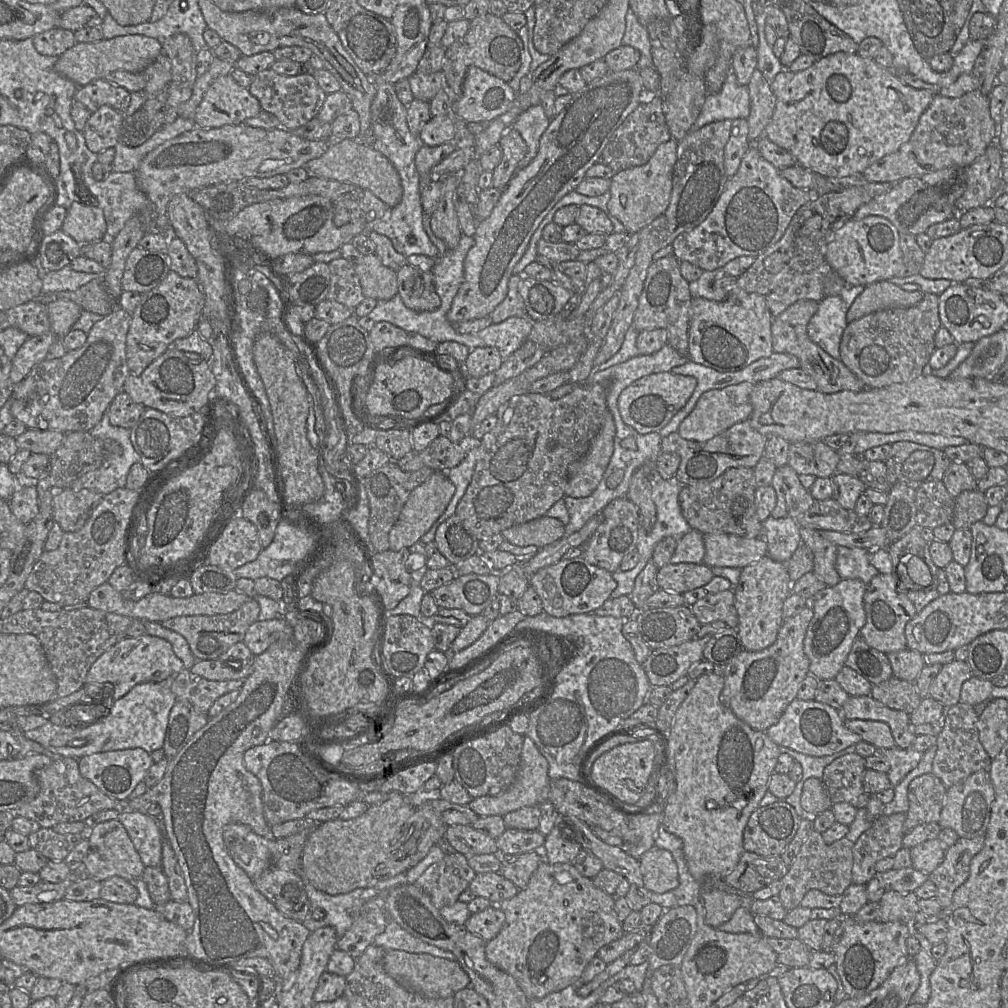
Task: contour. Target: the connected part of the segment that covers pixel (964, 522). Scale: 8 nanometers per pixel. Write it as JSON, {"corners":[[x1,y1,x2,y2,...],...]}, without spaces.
{"corners":[[977,489,964,491,955,497,952,524,956,529,969,529,972,524,983,521,988,508,989,505,987,504,984,493]]}

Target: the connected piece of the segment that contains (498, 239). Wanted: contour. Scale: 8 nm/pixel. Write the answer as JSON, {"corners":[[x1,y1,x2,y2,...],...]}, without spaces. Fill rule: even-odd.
{"corners":[[637,66,622,71,609,70,602,77,587,83,582,90,571,94,570,101,559,114,550,120,549,126,541,136,536,157,528,166,515,173,502,190,501,197,491,215,477,222,473,236,475,243,464,260,463,282,446,315,451,324,489,317,497,305,504,300,514,267,527,250,534,232,556,203,569,192,575,191,575,188,586,177,587,170,598,163,613,133,637,108,644,96,645,91]]}

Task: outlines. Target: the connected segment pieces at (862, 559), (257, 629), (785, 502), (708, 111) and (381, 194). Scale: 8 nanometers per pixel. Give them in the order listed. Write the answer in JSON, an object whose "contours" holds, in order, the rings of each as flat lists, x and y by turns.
{"contours":[[[839,546,837,550,836,570,841,579,859,579,865,585,876,577,879,571,871,564,869,551,864,548]],[[278,617,272,620,254,622,247,630,243,642,253,656,265,652,278,639,294,640,294,631,286,619]],[[789,464,776,469,771,485,777,496,776,506,771,513,774,518,797,520,816,502,809,490,802,486,799,475]],[[728,72,721,90,707,94,700,113,691,127,691,132,720,120,748,118,750,113,750,96,747,86,739,84,734,72]],[[357,139,334,140,320,157,308,161,304,168,309,176,351,183,372,192,390,208,397,206,403,196,399,174,393,164,372,146]]]}

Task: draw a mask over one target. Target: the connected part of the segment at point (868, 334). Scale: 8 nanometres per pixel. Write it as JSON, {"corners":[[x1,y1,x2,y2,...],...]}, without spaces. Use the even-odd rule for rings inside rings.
{"corners":[[924,293,922,300,915,306,876,311,848,323,840,342,840,361,862,381,864,384,864,389,880,389,888,387,892,384,901,384,911,381,921,376,923,374,924,368,928,365,930,357,936,349,934,337,941,326,942,324,939,318,939,296,932,293]]}

